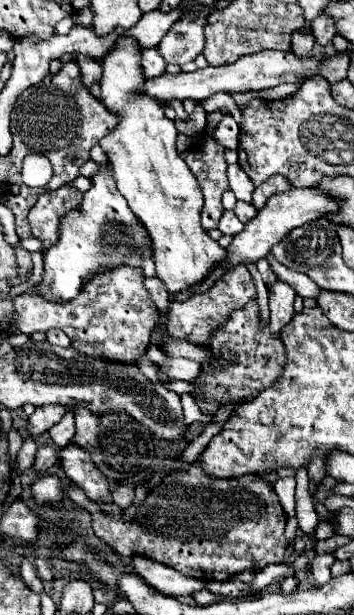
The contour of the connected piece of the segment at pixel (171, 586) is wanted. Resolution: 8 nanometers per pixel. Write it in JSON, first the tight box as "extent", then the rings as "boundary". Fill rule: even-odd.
{"extent":[132,556,204,596],"boundary":[[[132,556],[134,574],[142,576],[146,584],[150,584],[154,590],[166,594],[166,596],[192,596],[196,590],[204,588],[204,580],[182,576],[182,572],[158,564],[156,560],[150,560],[146,556]]]}

